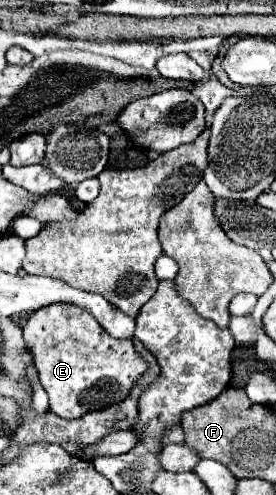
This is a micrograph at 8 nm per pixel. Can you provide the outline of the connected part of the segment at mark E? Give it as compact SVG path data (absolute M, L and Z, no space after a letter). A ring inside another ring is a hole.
M54 303L34 311L22 331L24 331L26 345L30 347L30 353L34 357L34 365L40 373L40 383L50 397L50 411L74 413L74 419L86 413L88 403L102 403L102 407L108 407L122 401L132 389L134 381L148 367L144 359L134 351L134 345L130 339L110 337L102 329L102 325L98 325L94 315L90 315L88 309L76 307L72 303Z

